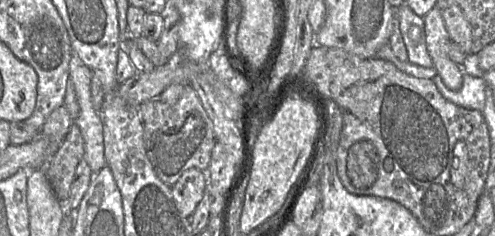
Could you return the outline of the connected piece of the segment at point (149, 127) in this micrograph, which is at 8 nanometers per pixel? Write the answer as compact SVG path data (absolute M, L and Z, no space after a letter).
M190 84L183 85L183 94L175 104L156 98L138 107L146 155L156 176L168 186L173 186L188 169L206 171L216 143L212 122L200 99Z

